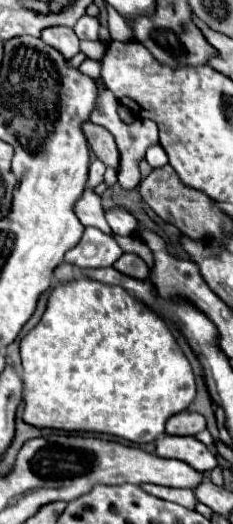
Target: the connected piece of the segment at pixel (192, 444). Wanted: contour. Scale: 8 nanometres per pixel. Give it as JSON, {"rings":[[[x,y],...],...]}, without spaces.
{"rings":[[[165,435],[159,437],[155,441],[157,449],[155,453],[159,457],[167,457],[167,459],[181,459],[185,463],[189,463],[191,467],[195,467],[197,471],[211,471],[213,467],[217,467],[217,457],[195,437],[175,437],[175,435]]]}

